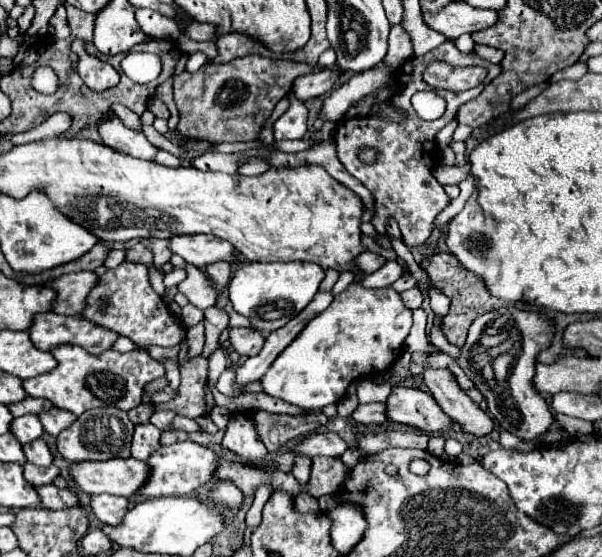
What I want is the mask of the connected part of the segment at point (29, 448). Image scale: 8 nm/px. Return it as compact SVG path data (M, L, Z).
M37 439L35 443L27 443L23 445L23 451L27 455L27 461L39 467L49 467L53 463L53 455L47 447L47 443L43 439Z

